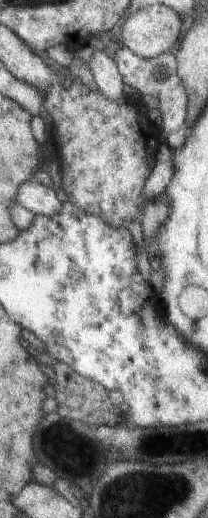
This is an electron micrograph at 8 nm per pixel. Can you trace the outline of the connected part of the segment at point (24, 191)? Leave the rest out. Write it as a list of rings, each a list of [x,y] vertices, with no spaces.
[[[30,182],[19,188],[17,202],[24,208],[31,210],[36,216],[56,216],[61,210],[63,202],[56,197],[56,191],[50,186]]]

